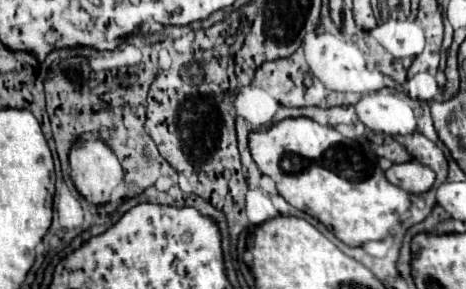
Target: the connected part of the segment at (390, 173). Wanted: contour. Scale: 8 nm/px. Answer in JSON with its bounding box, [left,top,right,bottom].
[385,159,435,193]

